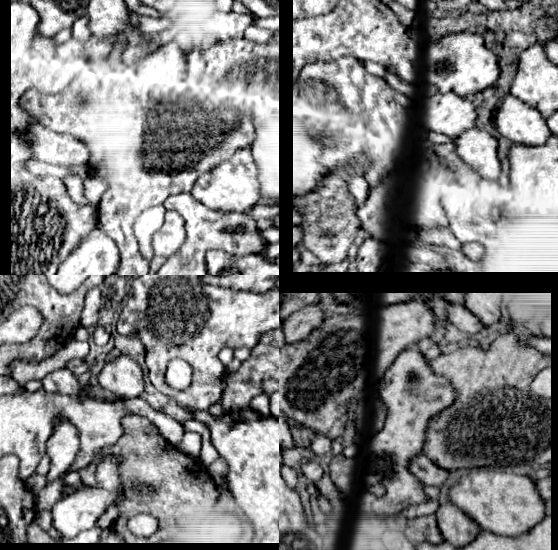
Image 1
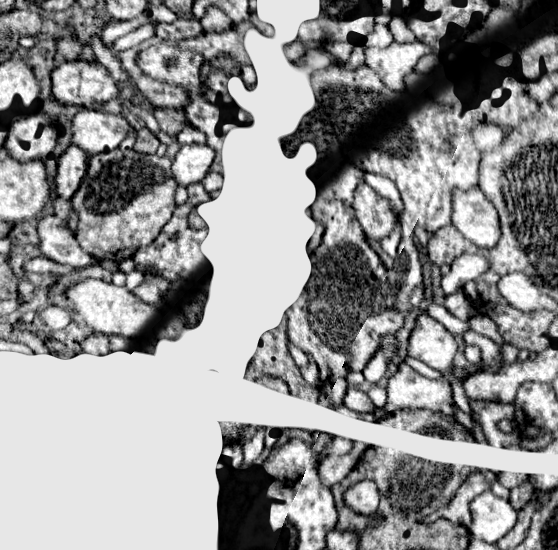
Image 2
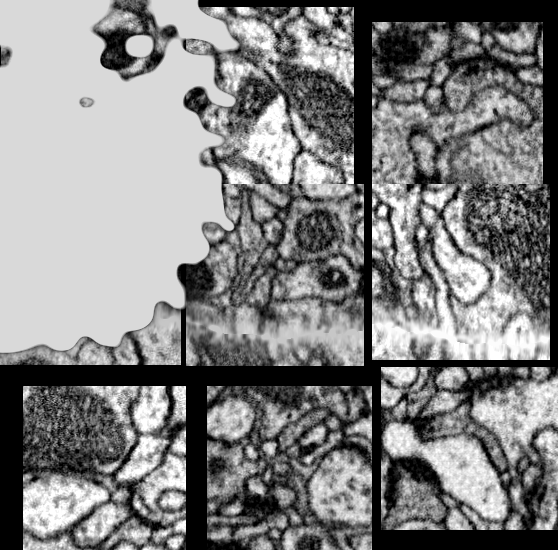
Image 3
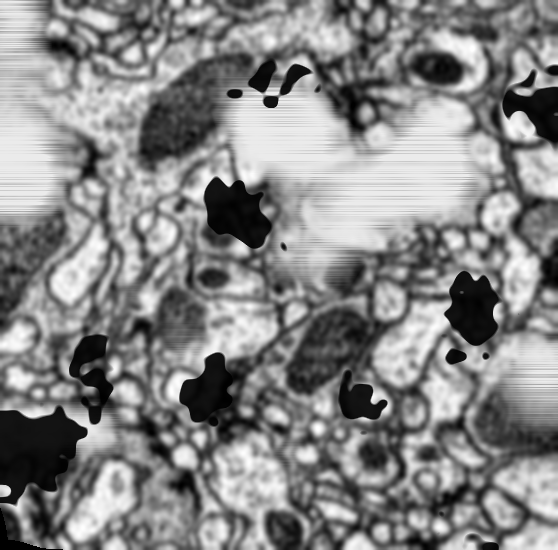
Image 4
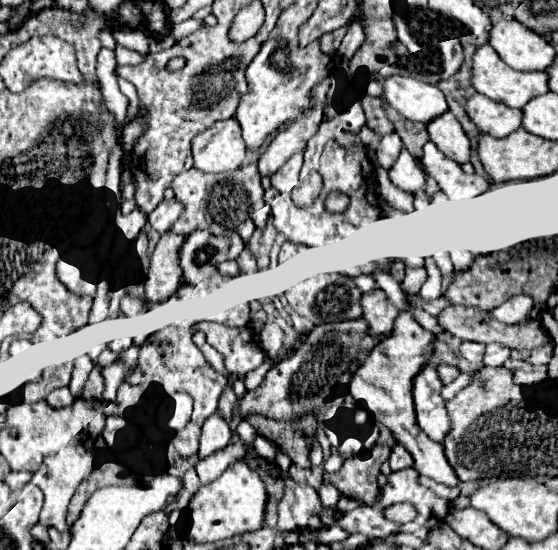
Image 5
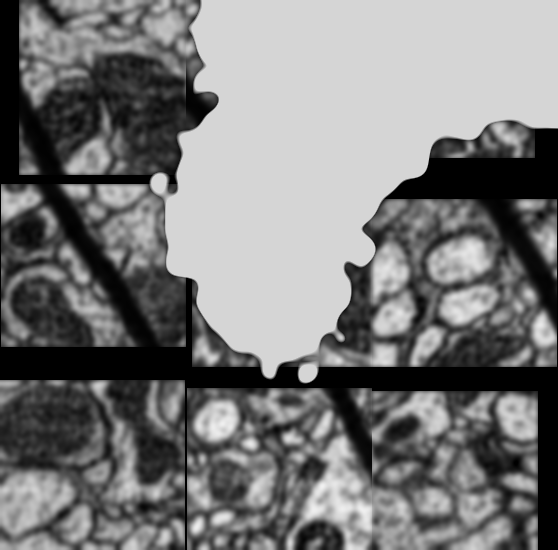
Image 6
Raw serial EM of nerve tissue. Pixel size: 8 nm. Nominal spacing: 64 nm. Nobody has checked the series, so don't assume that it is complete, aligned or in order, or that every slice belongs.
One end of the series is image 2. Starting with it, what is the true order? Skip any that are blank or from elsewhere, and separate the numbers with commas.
2, 6, 1, 4, 3, 5

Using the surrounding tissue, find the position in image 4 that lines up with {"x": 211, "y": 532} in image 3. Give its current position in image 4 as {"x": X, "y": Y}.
{"x": 380, "y": 513}

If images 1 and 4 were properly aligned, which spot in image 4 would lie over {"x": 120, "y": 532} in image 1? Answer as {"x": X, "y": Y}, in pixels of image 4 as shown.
{"x": 120, "y": 541}

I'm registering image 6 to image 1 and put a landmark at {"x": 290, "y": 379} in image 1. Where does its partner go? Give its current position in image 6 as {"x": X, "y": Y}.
{"x": 86, "y": 324}

